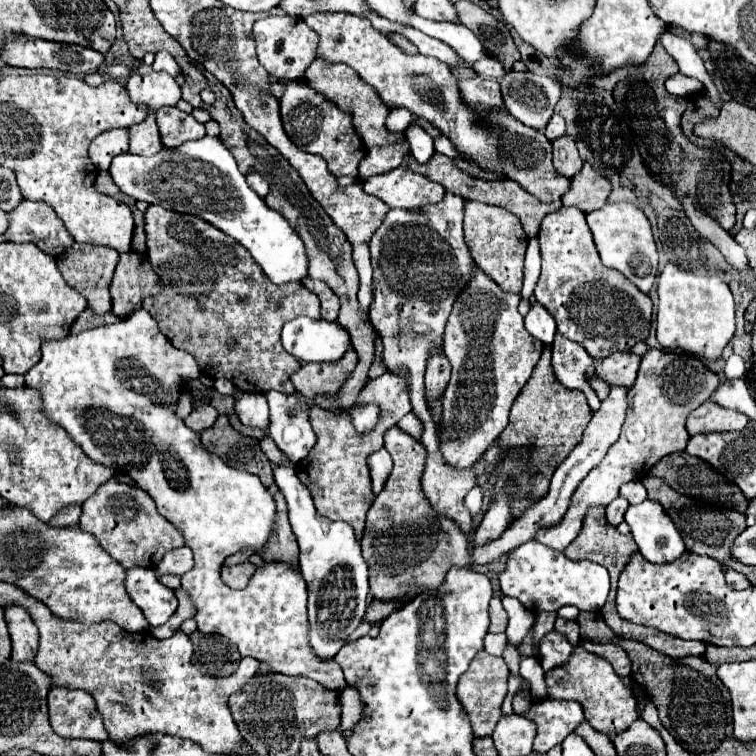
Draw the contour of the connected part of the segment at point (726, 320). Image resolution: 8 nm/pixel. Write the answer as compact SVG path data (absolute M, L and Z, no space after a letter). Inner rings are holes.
M667 263L663 273L659 275L659 309L657 309L657 341L663 349L683 349L687 353L697 355L705 361L717 361L723 349L735 335L735 303L733 295L725 281L719 277L699 277L691 275L683 269L677 269L673 263Z

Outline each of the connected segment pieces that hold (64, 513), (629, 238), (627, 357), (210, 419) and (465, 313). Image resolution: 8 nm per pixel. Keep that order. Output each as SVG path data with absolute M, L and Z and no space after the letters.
M71 505L67 509L61 509L51 521L51 527L75 527L79 523L79 515L81 515L81 507L79 505Z
M607 203L599 211L587 213L587 223L603 265L621 271L643 293L649 293L657 275L657 249L645 213L631 203Z
M613 353L595 367L595 377L607 381L607 385L623 385L629 389L635 383L639 361L641 357L633 353Z
M199 403L197 409L193 409L189 413L189 417L185 419L185 425L189 425L189 429L193 429L195 433L199 433L199 431L211 427L215 423L215 419L217 419L215 407L211 407L209 403Z
M475 269L473 279L463 289L463 293L455 301L453 311L449 315L449 321L445 327L443 353L449 359L453 371L451 371L451 381L443 393L443 413L439 423L439 451L443 453L445 463L455 469L469 469L507 427L509 409L515 397L519 395L519 391L523 389L523 385L527 383L527 379L531 377L531 371L543 351L543 343L537 341L523 327L523 317L517 311L519 299L521 297L515 293L501 291L499 285L489 277L485 277L481 269Z

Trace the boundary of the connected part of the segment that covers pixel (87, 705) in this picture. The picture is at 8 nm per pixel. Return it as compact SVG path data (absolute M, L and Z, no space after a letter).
M51 687L49 689L49 719L51 727L61 737L73 739L109 739L107 731L101 723L101 715L89 715L95 709L95 701L91 695L79 689L67 687Z

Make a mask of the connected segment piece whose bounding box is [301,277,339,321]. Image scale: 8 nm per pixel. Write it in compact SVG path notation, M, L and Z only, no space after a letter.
M305 277L301 283L311 293L315 293L319 297L319 301L321 301L321 317L329 319L329 321L335 321L337 313L339 313L339 297L323 281L315 281L311 277Z

